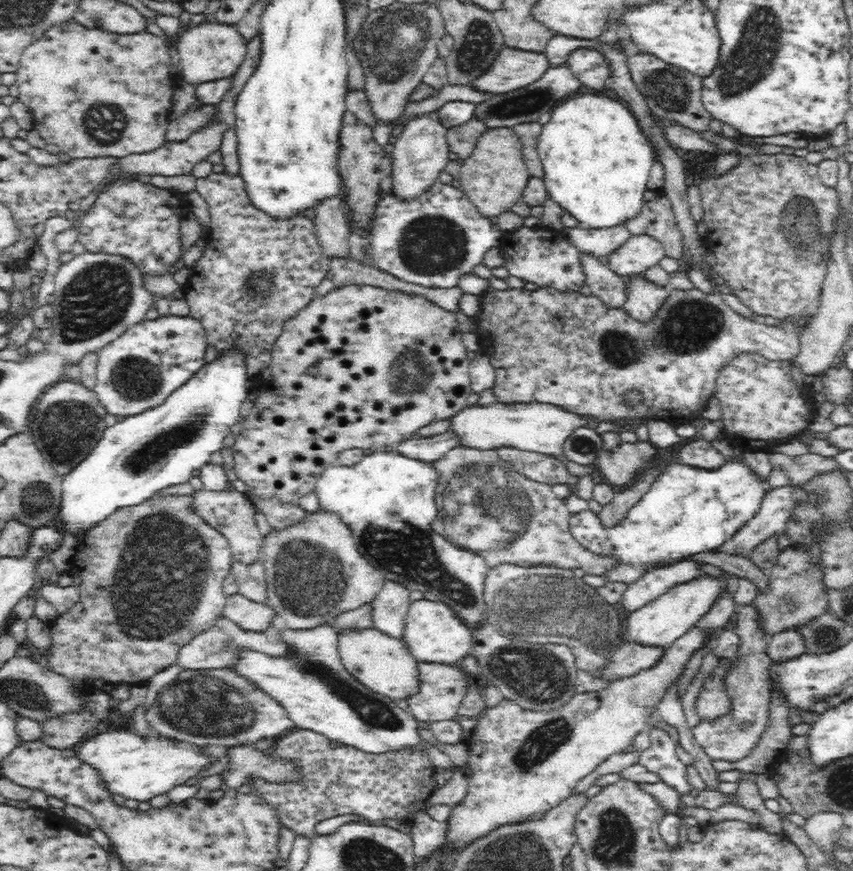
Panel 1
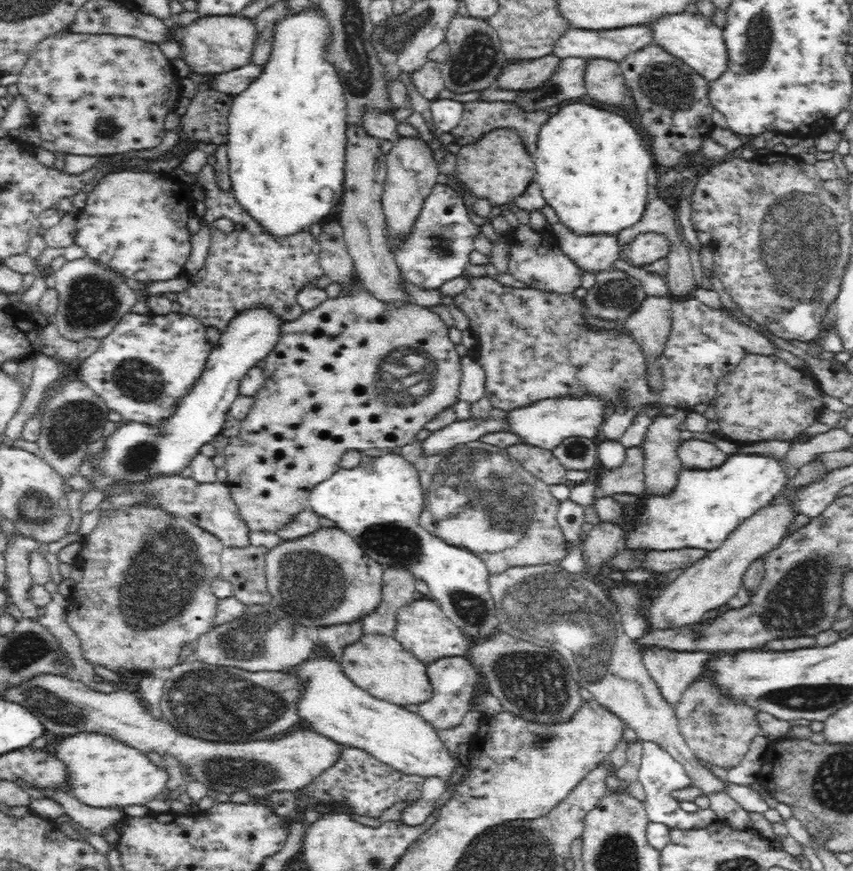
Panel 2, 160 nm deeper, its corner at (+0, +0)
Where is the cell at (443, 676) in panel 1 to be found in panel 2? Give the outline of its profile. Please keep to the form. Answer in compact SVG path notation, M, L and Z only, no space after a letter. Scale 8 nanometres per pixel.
M458 656L441 658L425 665L425 673L432 687L432 694L428 700L418 703L416 710L426 722L436 729L450 729L458 726L467 711L470 711L470 702L476 695L476 682L478 682L477 668L468 658Z

